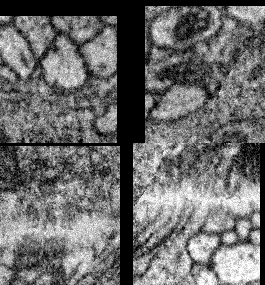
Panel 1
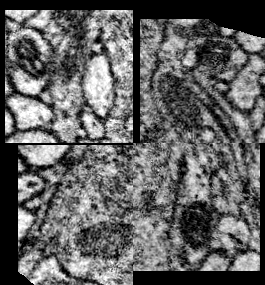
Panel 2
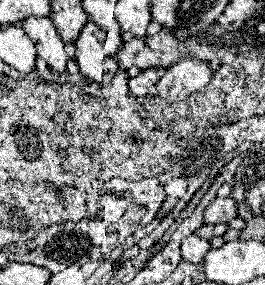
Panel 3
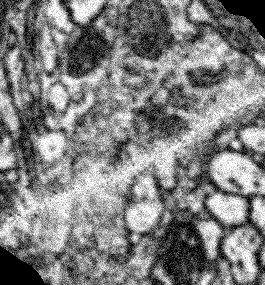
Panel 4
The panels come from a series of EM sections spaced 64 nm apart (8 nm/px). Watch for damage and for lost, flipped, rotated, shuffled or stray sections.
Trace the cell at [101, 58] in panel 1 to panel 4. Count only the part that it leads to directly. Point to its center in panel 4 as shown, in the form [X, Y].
[229, 210]

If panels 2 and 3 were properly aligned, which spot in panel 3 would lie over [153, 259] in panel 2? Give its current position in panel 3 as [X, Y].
[12, 220]

